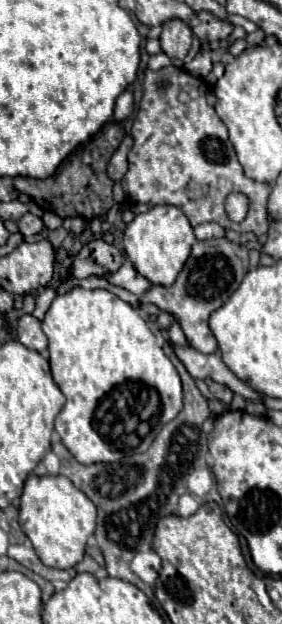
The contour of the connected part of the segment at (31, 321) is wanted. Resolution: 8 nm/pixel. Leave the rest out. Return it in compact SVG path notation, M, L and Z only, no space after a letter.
M22 314L22 316L20 316L16 334L18 334L18 342L24 344L26 348L36 350L36 352L40 352L40 354L46 352L46 348L48 348L48 338L46 338L46 334L42 332L42 324L40 324L32 314Z

